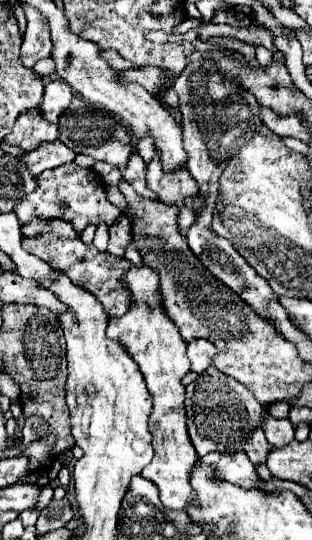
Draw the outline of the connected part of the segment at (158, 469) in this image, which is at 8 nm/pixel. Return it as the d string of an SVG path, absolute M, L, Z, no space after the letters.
M131 266L127 272L127 286L133 296L131 310L121 318L111 318L107 326L107 336L123 342L123 348L135 358L139 372L145 378L147 390L153 398L153 412L147 420L153 434L155 456L149 466L141 472L143 478L151 480L161 494L161 500L171 510L185 510L189 500L195 500L195 490L189 484L191 468L197 460L197 452L189 440L187 424L185 424L185 388L181 378L191 370L191 362L185 354L185 342L175 328L175 324L167 318L161 296L159 296L159 278L149 266Z

